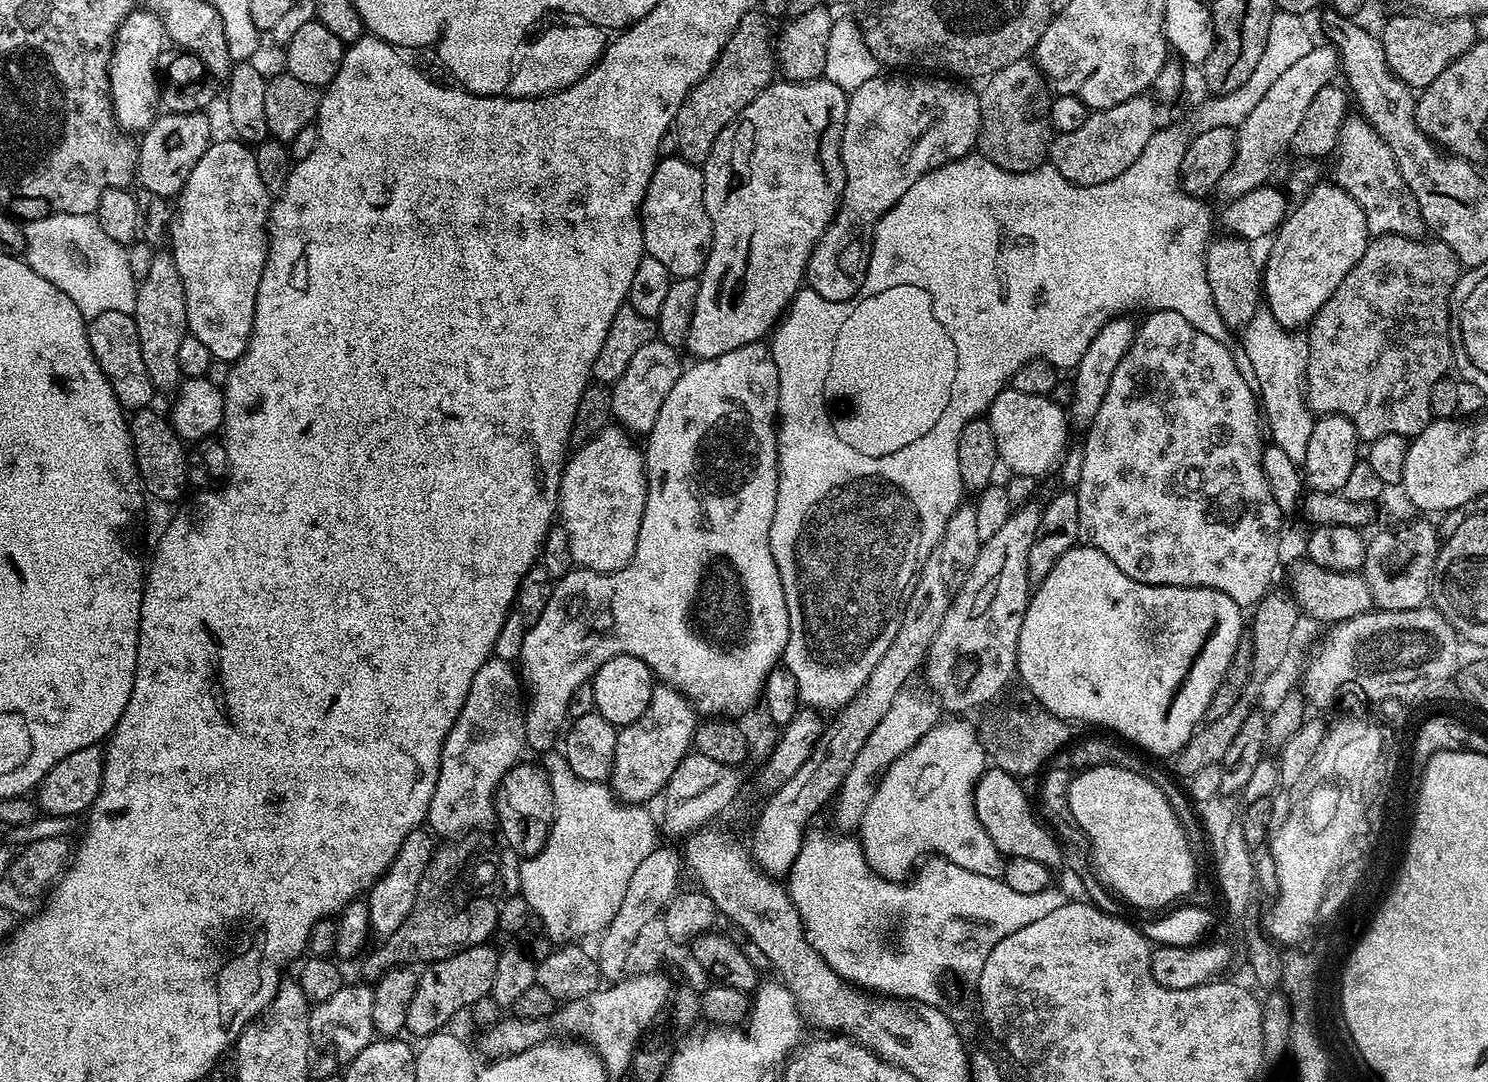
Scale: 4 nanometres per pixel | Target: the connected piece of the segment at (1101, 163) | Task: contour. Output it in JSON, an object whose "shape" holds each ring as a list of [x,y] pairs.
{"shape":[[[1141,94],[1126,102],[1118,102],[1118,106],[1089,111],[1086,122],[1078,126],[1078,130],[1053,135],[1047,154],[1051,167],[1057,168],[1070,182],[1082,186],[1118,178],[1118,174],[1125,172],[1142,150],[1146,150],[1146,142],[1150,142],[1158,127],[1156,104],[1150,97]]]}

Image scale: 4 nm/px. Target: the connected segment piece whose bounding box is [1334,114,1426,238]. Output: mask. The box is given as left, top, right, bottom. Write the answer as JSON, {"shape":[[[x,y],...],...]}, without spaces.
{"shape":[[[1352,114],[1344,121],[1334,152],[1337,155],[1335,183],[1346,190],[1346,194],[1350,194],[1350,198],[1354,198],[1358,206],[1362,206],[1362,214],[1366,214],[1366,226],[1373,237],[1420,238],[1425,235],[1422,210],[1418,210],[1418,202],[1414,202],[1414,194],[1410,194],[1410,186],[1406,186],[1402,170],[1398,170],[1398,162],[1394,162],[1390,146],[1386,146],[1380,133],[1368,125],[1363,115]]]}

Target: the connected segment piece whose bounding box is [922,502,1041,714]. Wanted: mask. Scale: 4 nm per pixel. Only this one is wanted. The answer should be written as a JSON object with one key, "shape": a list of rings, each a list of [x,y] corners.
{"shape":[[[1036,502],[1019,505],[998,534],[981,543],[974,570],[966,574],[962,590],[950,602],[942,626],[938,626],[934,642],[930,642],[922,673],[928,679],[931,695],[940,701],[945,713],[968,714],[964,712],[979,704],[991,705],[1017,675],[1018,634],[1022,634],[1022,618],[1030,599],[1026,560],[1034,534],[1038,534],[1040,509]]]}

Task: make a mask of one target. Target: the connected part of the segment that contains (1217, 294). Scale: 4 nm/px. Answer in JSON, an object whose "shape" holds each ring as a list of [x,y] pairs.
{"shape":[[[1221,234],[1211,241],[1204,253],[1206,282],[1214,294],[1214,306],[1229,329],[1240,330],[1248,324],[1262,304],[1262,268],[1252,257],[1253,245],[1242,236]]]}

